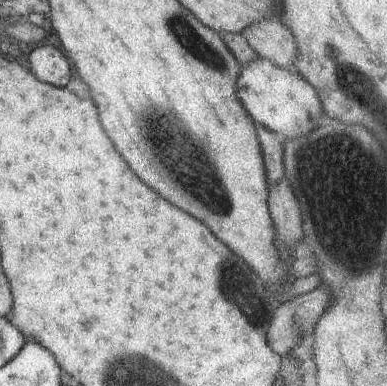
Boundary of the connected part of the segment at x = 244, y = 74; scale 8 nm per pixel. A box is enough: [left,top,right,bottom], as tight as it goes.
[235,57,326,139]

